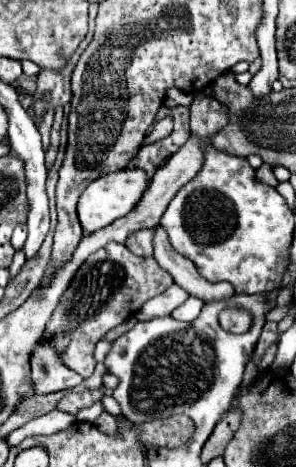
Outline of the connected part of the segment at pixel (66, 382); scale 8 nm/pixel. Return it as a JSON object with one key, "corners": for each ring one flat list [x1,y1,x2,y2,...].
{"corners":[[35,346,31,354,31,380,35,386,35,394,51,394,59,390,71,390,83,382,79,374,67,370,47,346]]}

